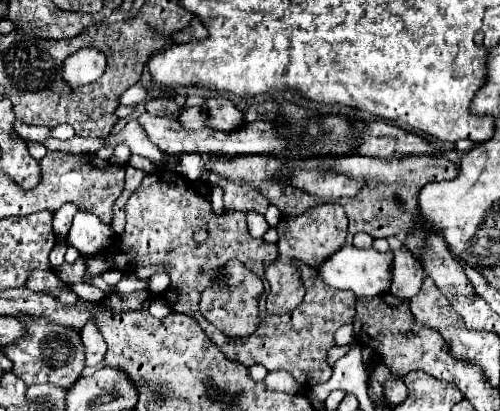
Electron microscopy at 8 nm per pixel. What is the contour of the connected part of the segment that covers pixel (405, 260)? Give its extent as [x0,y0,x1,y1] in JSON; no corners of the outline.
[387,237,425,299]

